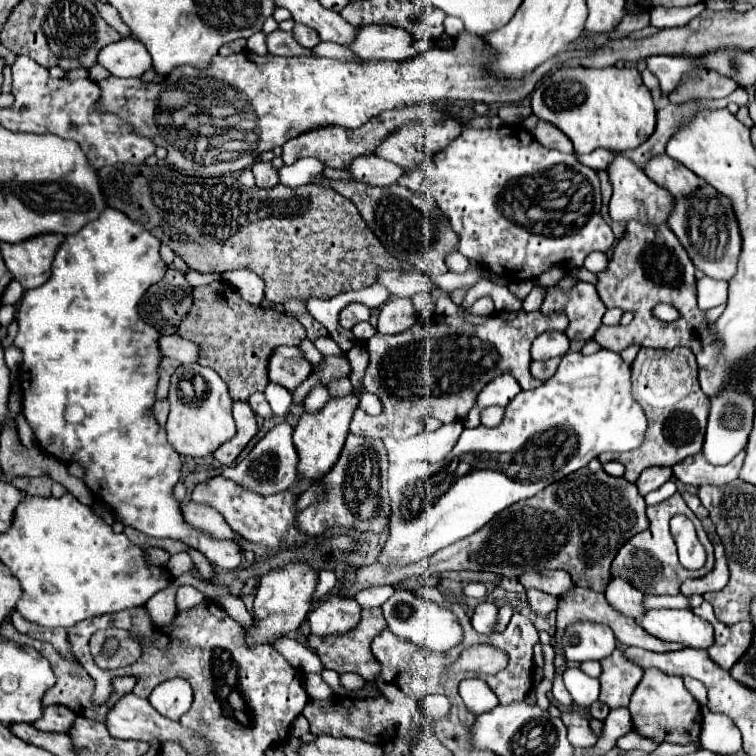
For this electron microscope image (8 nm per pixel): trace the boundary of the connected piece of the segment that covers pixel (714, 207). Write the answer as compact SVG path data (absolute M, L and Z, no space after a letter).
M701 182L701 186L691 194L673 200L673 210L667 218L667 226L677 234L697 270L717 280L733 278L741 252L741 232L733 212L733 204L727 196L719 194L711 184Z

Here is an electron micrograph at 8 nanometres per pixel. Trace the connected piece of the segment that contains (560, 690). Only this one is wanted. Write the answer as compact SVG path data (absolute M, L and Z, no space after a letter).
M555 672L555 680L553 680L553 690L551 690L551 694L553 694L553 698L559 702L559 704L569 704L569 702L573 702L571 700L571 694L565 690L565 686L563 686L563 680L561 680L561 674L559 672Z

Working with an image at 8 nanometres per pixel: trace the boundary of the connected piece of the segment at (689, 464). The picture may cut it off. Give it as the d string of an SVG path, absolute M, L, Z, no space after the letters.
M739 452L727 466L713 466L705 460L705 456L695 454L675 464L673 476L683 484L723 486L739 476L739 470L743 468L743 460L745 460L745 452Z

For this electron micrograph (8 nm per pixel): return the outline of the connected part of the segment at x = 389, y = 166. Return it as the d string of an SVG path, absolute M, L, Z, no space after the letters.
M375 154L369 156L359 156L349 162L347 172L353 176L353 180L369 184L369 186L387 186L395 184L397 178L405 172L401 166L379 158Z

